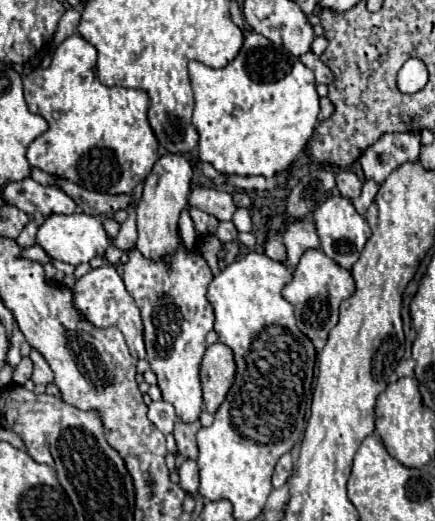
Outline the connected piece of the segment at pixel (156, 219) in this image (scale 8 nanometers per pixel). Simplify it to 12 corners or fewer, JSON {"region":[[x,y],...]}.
{"region":[[164,153],[138,201],[136,249],[168,259],[192,167]]}

